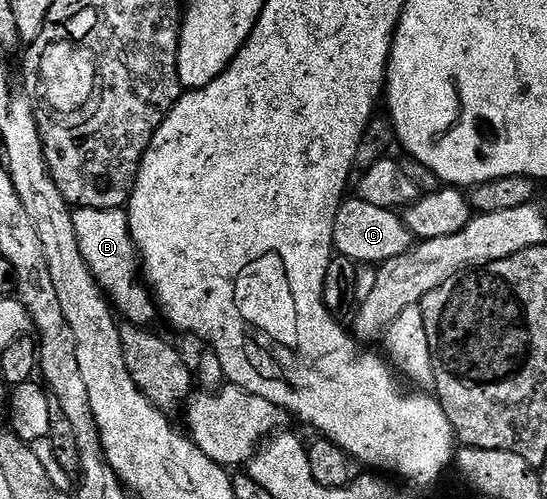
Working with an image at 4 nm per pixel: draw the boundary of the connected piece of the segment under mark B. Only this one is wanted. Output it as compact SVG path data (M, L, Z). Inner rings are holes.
M74 208L76 240L80 242L80 252L88 270L102 287L106 299L116 309L119 317L139 326L150 326L154 319L159 319L160 309L147 285L140 282L140 257L138 248L130 233L129 215L121 208L96 210L95 208Z

